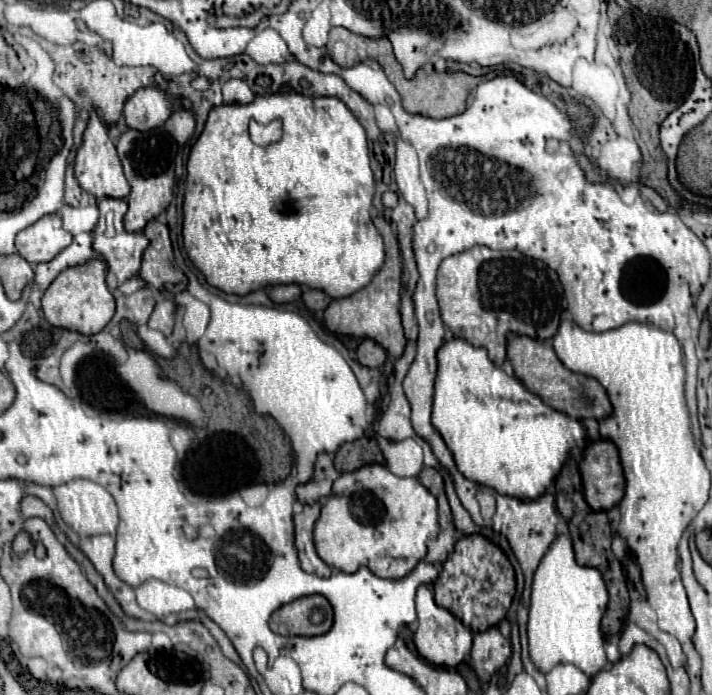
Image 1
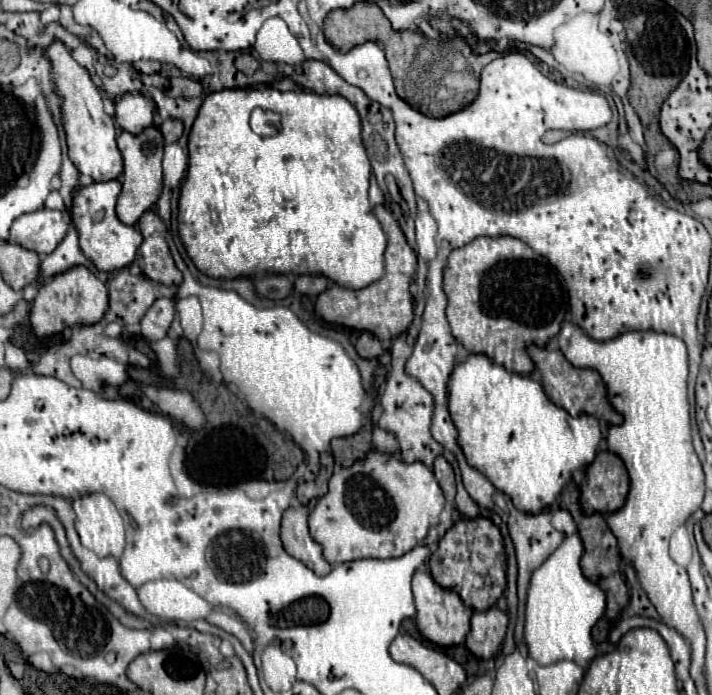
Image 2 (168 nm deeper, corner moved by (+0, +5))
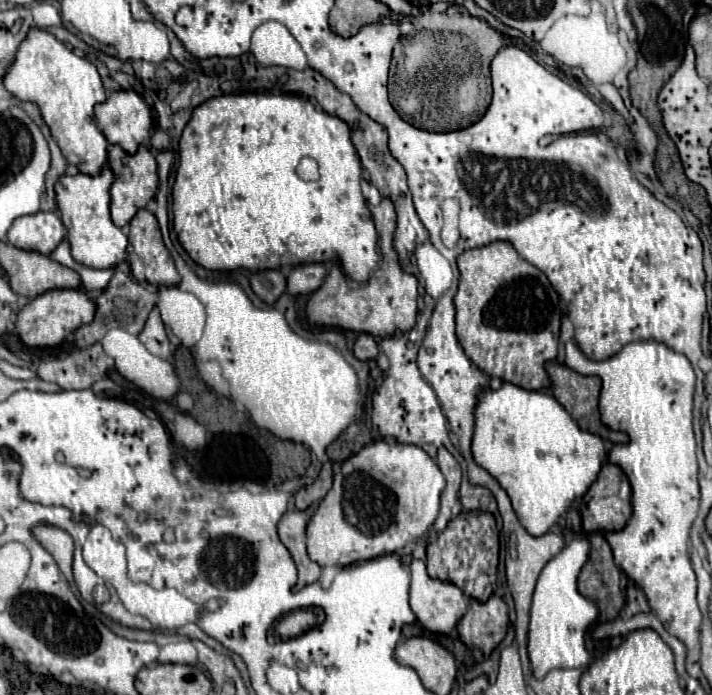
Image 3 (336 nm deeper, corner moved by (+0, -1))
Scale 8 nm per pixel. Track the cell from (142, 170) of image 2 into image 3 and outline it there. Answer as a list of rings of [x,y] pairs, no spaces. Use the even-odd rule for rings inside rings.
[[[117,144],[109,146],[109,164],[107,164],[113,174],[115,174],[115,182],[111,186],[111,218],[113,222],[123,228],[131,222],[131,218],[137,214],[137,210],[145,208],[149,204],[149,200],[155,196],[157,192],[157,162],[153,152],[147,146],[141,146],[135,154],[127,154],[123,148],[119,148]]]

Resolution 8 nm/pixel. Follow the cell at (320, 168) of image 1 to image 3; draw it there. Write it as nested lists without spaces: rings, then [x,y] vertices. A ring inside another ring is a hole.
[[[229,94],[229,96],[217,96],[207,102],[203,102],[199,108],[193,110],[193,116],[189,124],[183,130],[181,144],[179,144],[179,168],[177,168],[177,180],[173,186],[173,228],[179,236],[181,246],[187,250],[193,262],[207,270],[265,270],[265,268],[281,268],[283,264],[305,264],[305,262],[327,262],[327,260],[339,260],[343,264],[343,272],[347,272],[347,278],[357,284],[367,284],[367,276],[379,266],[379,234],[375,232],[375,224],[371,220],[371,212],[367,208],[367,202],[361,194],[361,180],[363,180],[363,168],[359,154],[355,152],[355,146],[351,144],[351,132],[347,128],[345,120],[339,120],[339,116],[331,116],[317,108],[311,100],[299,98],[299,96],[287,96],[287,94]],[[301,158],[313,158],[319,164],[321,178],[315,182],[305,182],[297,176],[295,168]]]

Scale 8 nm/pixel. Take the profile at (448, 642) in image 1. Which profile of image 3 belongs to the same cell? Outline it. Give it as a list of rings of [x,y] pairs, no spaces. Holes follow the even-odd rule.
[[[413,560],[413,562],[411,562],[409,606],[411,606],[413,614],[417,616],[417,620],[419,620],[427,630],[437,632],[437,634],[451,634],[451,632],[455,630],[457,622],[463,618],[463,612],[467,612],[467,604],[469,604],[469,598],[465,598],[463,592],[461,592],[455,584],[429,578],[423,560]]]

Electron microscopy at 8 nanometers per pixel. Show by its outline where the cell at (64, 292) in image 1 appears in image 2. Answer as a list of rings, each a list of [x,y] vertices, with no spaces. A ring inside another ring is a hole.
[[[75,266],[75,270],[67,270],[67,274],[57,274],[49,282],[45,282],[29,310],[29,320],[35,336],[51,336],[63,332],[75,324],[95,324],[107,312],[107,288],[105,284],[85,266]]]

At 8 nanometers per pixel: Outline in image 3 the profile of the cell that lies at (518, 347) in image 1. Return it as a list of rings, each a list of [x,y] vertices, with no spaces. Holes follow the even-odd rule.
[[[555,360],[547,362],[547,364],[545,364],[545,370],[547,370],[547,374],[549,374],[551,384],[555,386],[555,388],[553,388],[553,396],[557,398],[557,402],[571,414],[571,418],[573,418],[583,430],[589,430],[589,432],[593,432],[593,434],[599,434],[603,440],[611,440],[611,442],[615,442],[615,444],[617,444],[617,442],[619,442],[619,444],[625,444],[625,442],[629,440],[625,432],[615,432],[615,430],[607,428],[607,426],[601,422],[601,418],[599,418],[599,408],[597,408],[597,404],[599,404],[601,380],[599,380],[597,376],[581,376],[581,374],[577,374],[575,370],[557,364]]]

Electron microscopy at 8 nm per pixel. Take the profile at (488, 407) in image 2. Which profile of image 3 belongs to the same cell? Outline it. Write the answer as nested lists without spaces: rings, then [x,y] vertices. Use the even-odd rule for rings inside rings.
[[[503,382],[499,390],[485,388],[479,392],[479,404],[475,406],[475,432],[471,442],[473,460],[485,468],[509,494],[513,510],[521,526],[533,534],[545,534],[569,508],[573,498],[583,496],[597,478],[605,446],[601,436],[581,430],[567,410],[551,396],[537,390],[523,390],[515,384]]]

